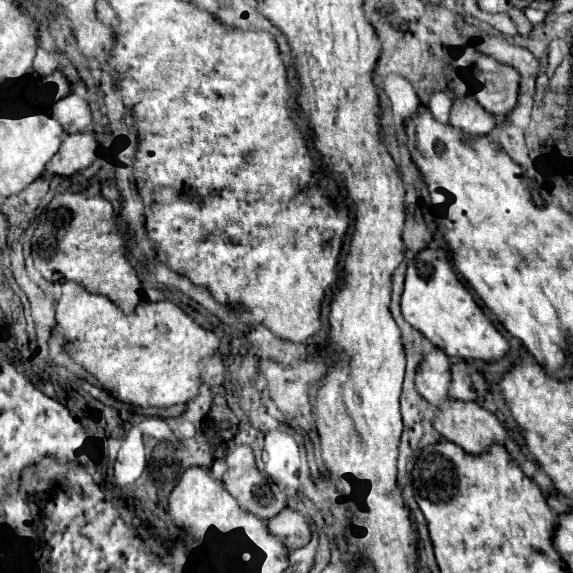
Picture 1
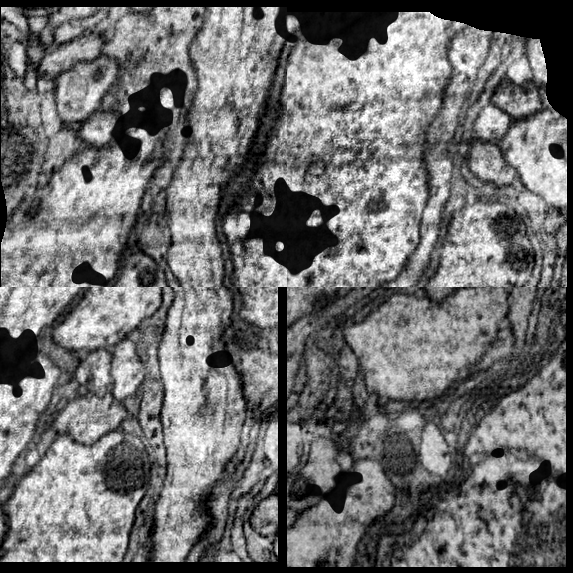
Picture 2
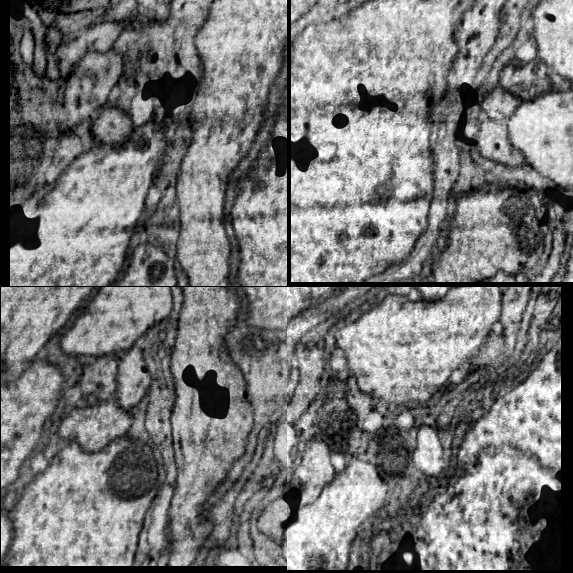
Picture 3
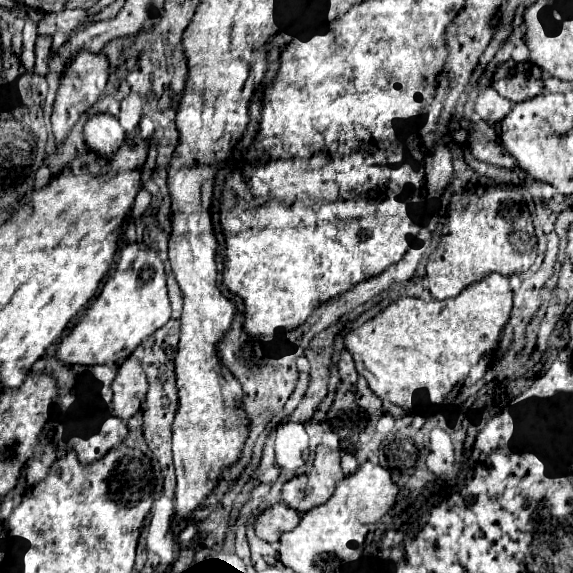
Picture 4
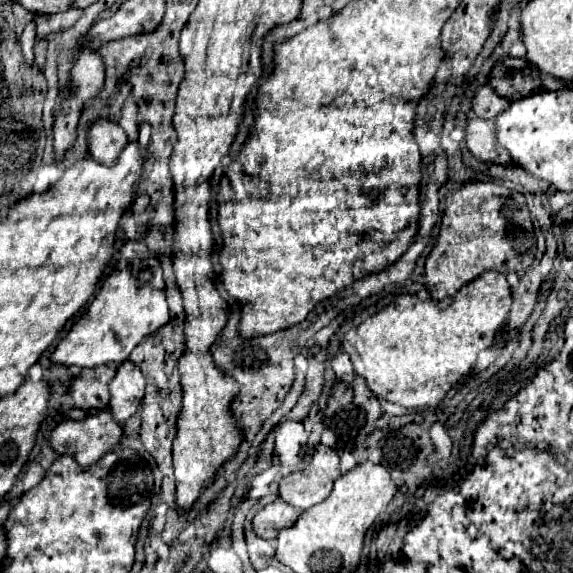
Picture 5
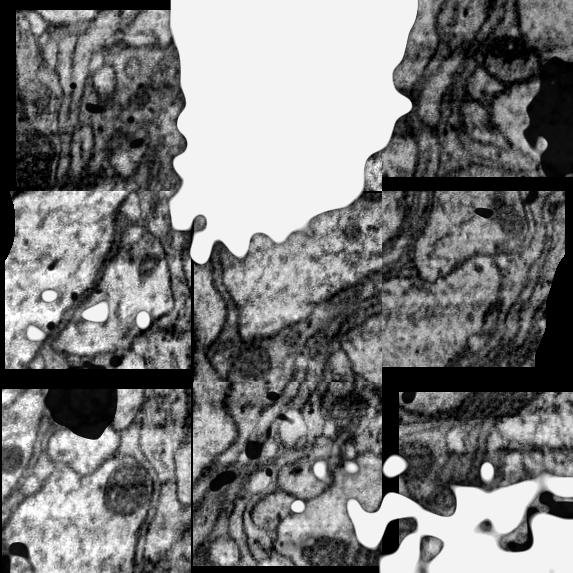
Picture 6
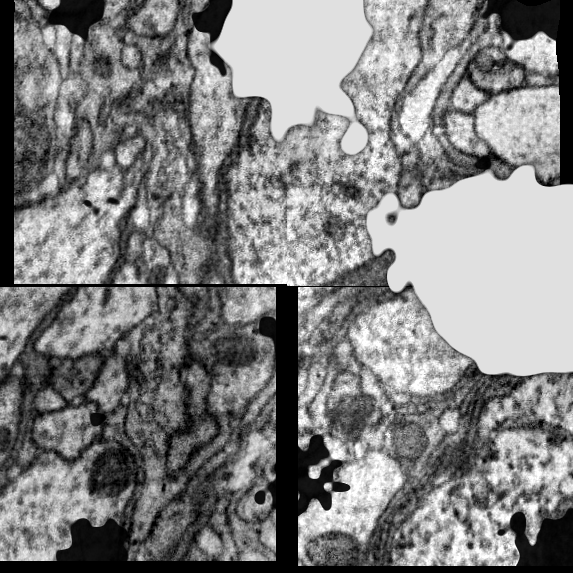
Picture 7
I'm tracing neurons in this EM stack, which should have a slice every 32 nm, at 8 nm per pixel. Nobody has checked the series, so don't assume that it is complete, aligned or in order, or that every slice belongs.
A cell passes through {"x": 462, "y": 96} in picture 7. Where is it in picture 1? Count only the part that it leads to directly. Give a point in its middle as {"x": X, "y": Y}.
{"x": 71, "y": 113}

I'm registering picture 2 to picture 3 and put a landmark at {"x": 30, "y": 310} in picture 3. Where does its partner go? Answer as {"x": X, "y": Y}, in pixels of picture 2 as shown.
{"x": 21, "y": 305}

